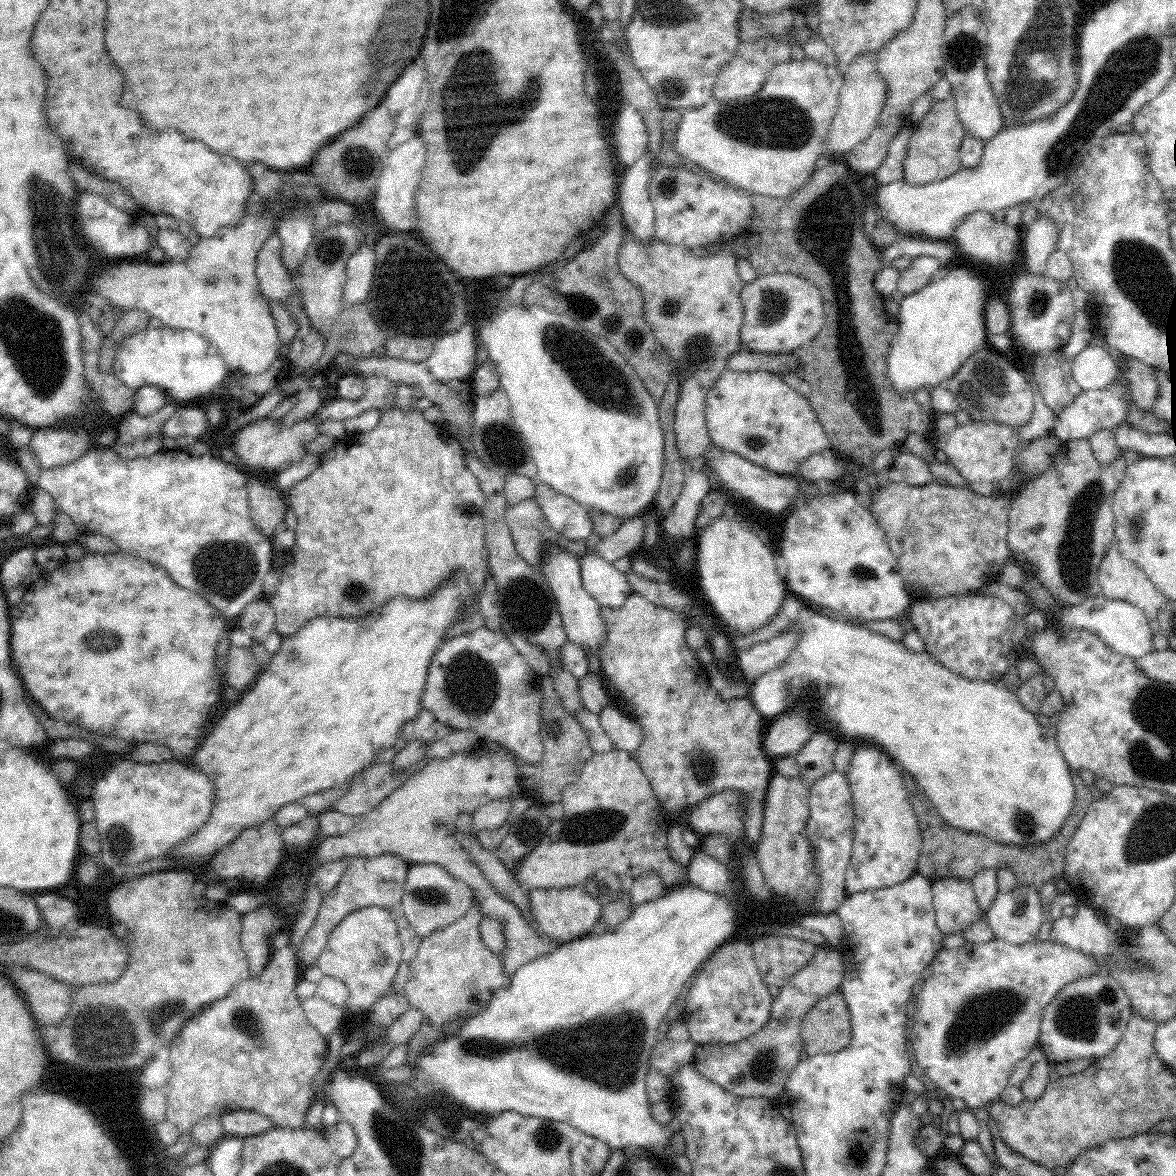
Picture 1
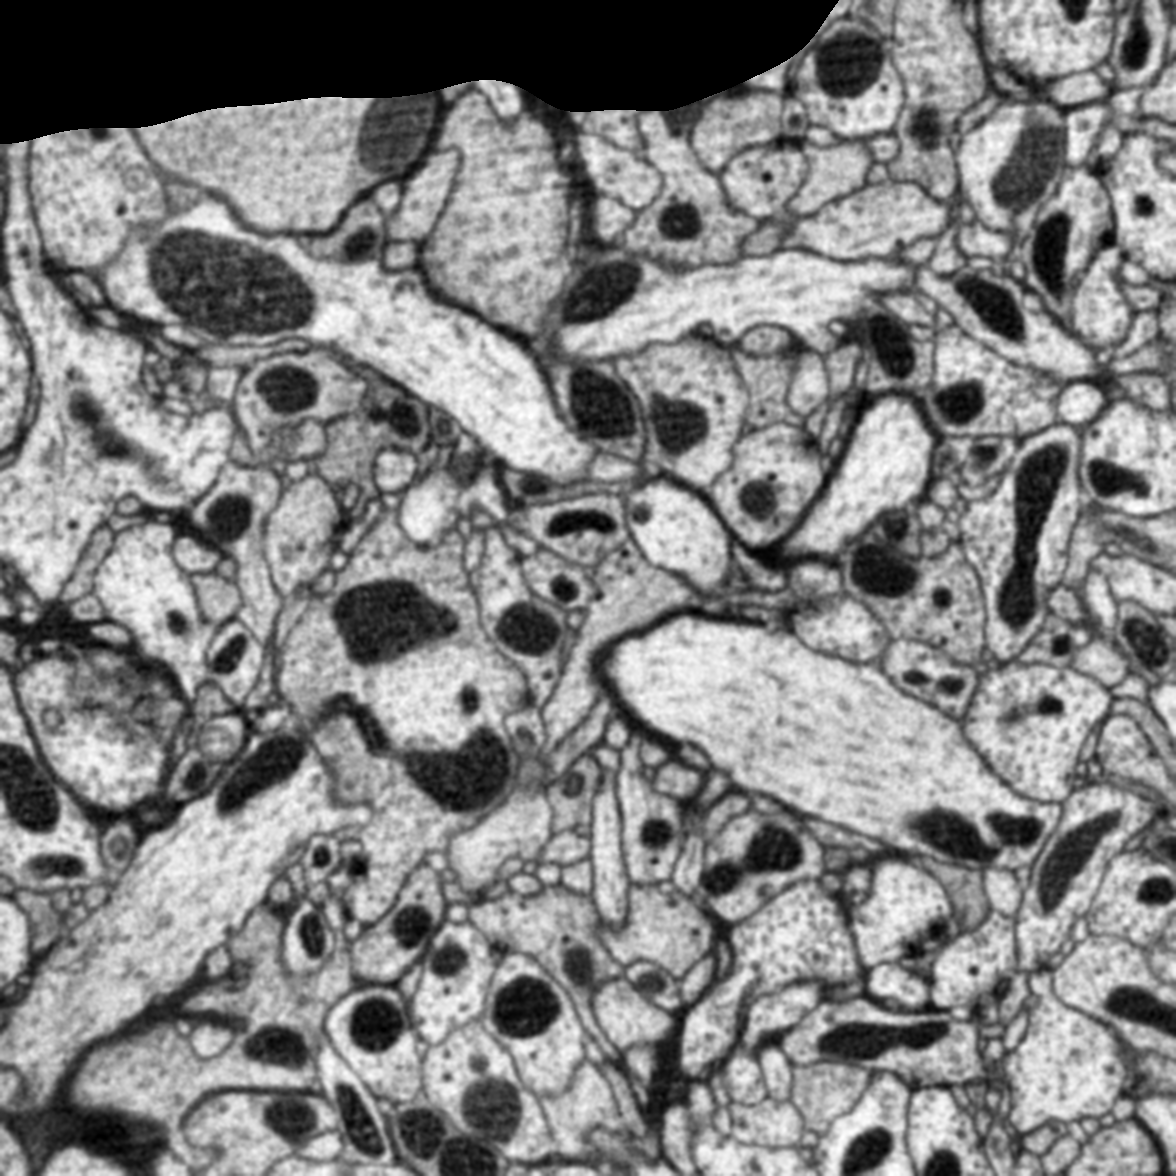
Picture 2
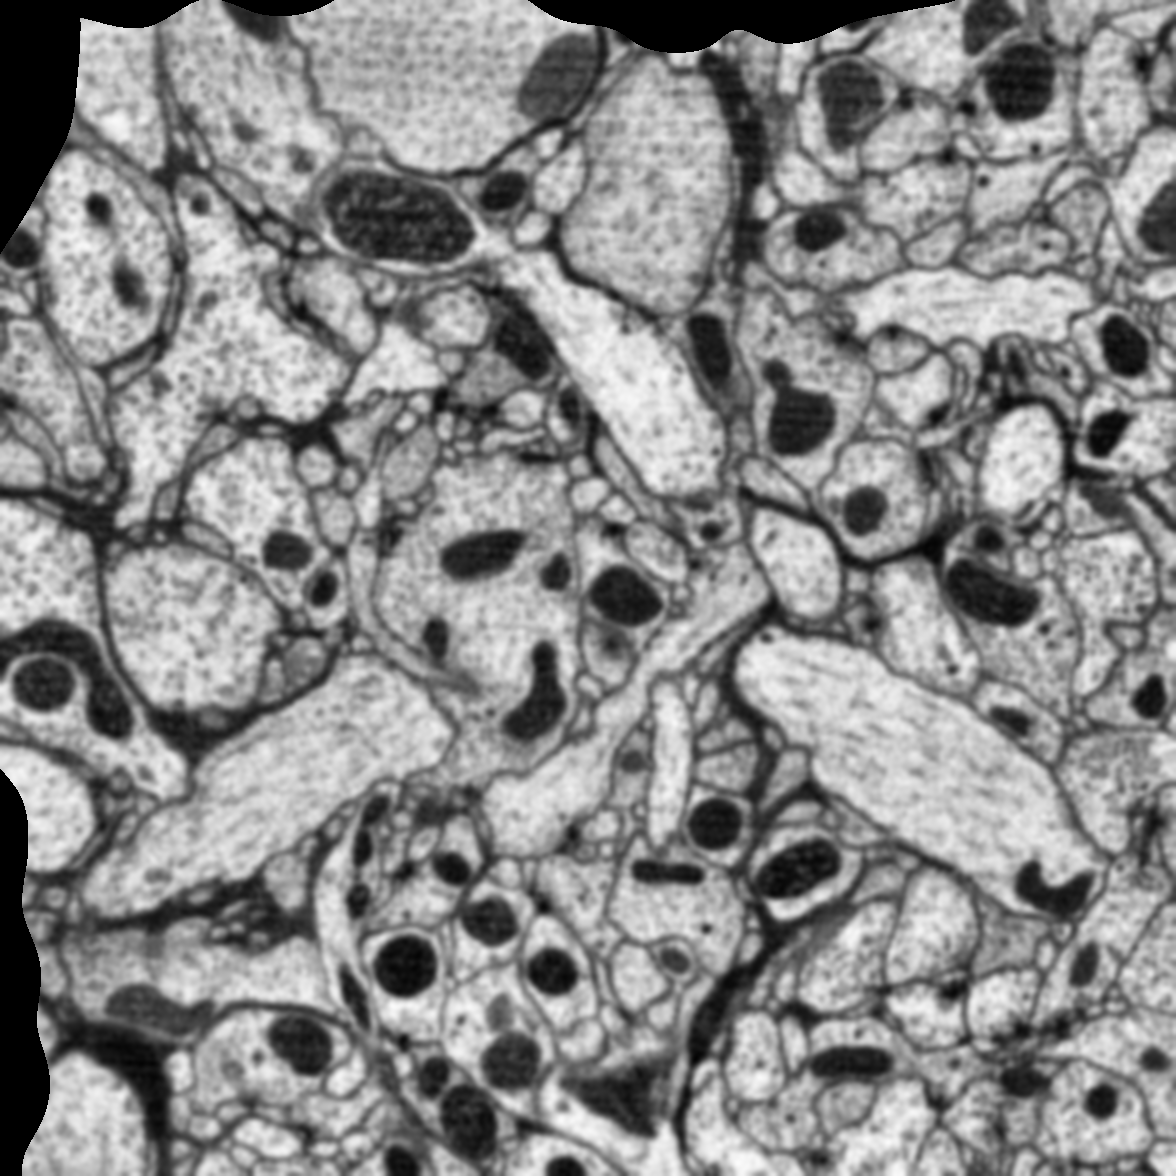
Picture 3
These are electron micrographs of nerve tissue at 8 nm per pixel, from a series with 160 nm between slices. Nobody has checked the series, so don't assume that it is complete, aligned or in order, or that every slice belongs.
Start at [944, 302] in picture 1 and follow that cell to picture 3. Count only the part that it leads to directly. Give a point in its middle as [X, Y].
[1027, 454]

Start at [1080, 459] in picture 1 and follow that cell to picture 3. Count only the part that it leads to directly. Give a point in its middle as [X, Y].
[1144, 689]

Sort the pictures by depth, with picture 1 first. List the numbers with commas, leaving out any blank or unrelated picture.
1, 3, 2

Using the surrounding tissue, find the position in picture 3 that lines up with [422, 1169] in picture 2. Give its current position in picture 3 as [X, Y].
[430, 1120]

